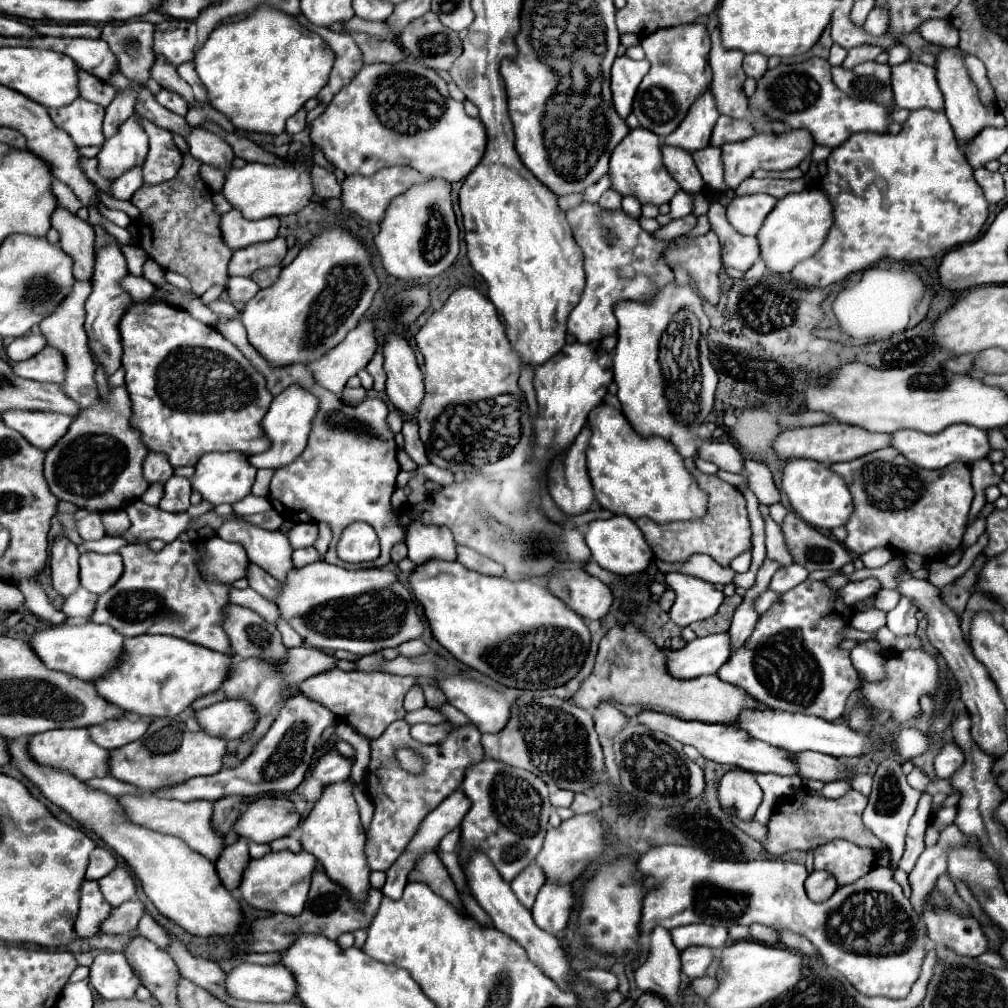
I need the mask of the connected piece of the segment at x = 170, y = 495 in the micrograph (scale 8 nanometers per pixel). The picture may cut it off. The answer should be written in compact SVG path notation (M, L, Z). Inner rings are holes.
M172 476L168 484L164 484L164 498L160 500L160 508L166 512L186 512L190 508L190 492L188 478Z

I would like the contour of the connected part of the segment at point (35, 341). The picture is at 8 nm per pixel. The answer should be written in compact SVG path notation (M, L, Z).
M26 334L26 336L20 336L20 338L14 338L8 348L6 348L6 354L10 360L18 362L18 360L28 360L32 358L36 352L40 352L40 348L46 346L46 340L44 336L40 334Z

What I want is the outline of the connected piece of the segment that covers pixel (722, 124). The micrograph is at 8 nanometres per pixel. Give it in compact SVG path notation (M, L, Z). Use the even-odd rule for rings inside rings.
M720 116L714 130L712 130L710 144L722 146L726 142L740 142L740 140L746 140L754 134L756 134L756 130L750 126L748 120L732 120L728 116Z

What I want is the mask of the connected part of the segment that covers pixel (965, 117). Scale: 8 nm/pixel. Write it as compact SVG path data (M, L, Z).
M958 46L956 48L942 48L936 56L936 66L934 68L936 68L936 78L938 78L938 84L940 84L940 90L944 94L946 116L948 116L948 120L954 128L954 134L960 142L972 140L986 126L1006 126L1006 120L998 110L990 110L980 102L978 88L970 80L968 68L964 64L964 52Z

